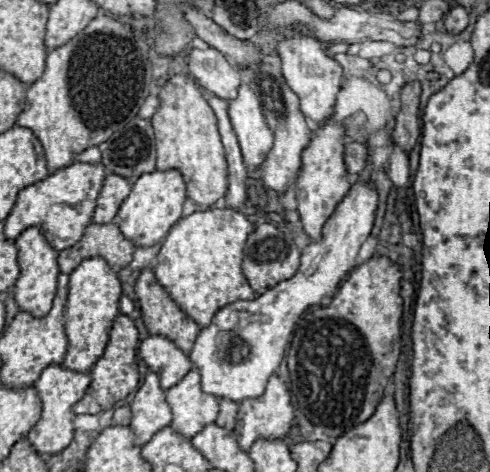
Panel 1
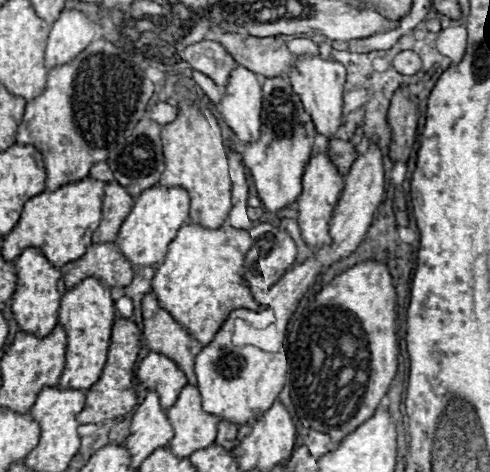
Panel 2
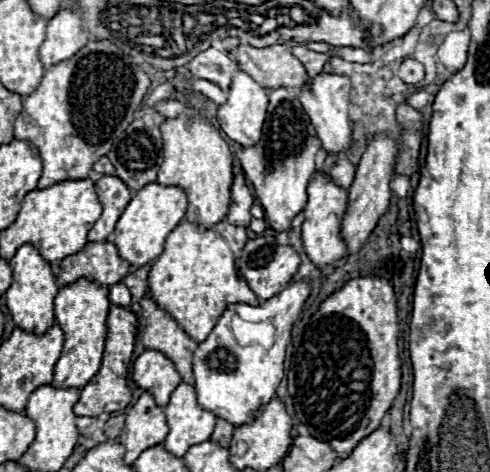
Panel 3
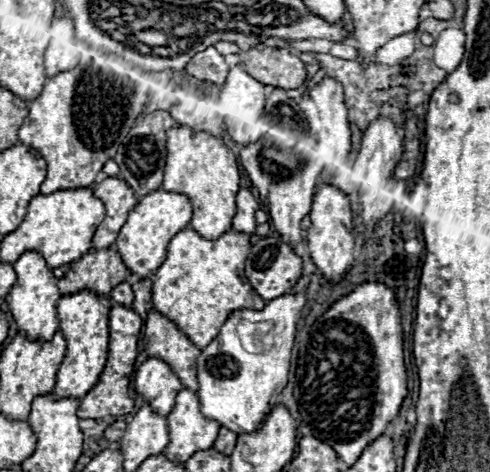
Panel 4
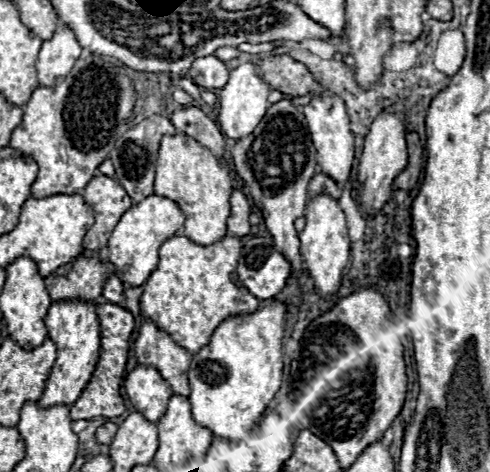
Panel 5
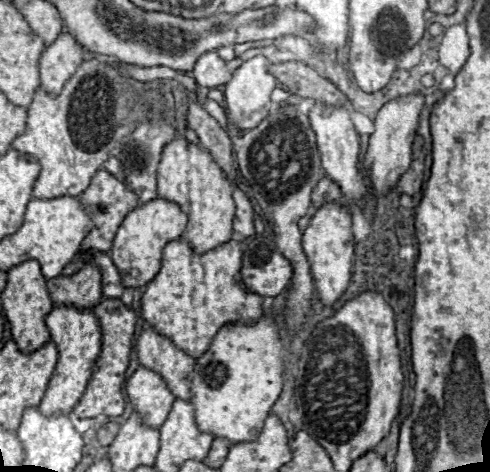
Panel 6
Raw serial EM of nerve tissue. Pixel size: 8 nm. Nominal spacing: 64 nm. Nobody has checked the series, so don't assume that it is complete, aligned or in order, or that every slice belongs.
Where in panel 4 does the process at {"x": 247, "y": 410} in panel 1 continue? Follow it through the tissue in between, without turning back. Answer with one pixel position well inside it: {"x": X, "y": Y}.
{"x": 263, "y": 454}

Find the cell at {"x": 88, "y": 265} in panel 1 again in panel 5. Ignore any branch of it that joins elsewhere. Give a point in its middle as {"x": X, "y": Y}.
{"x": 73, "y": 324}

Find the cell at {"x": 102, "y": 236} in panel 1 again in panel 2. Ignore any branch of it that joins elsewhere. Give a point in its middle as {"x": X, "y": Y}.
{"x": 106, "y": 261}

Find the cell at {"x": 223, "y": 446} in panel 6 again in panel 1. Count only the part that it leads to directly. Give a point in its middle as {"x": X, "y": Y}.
{"x": 228, "y": 415}

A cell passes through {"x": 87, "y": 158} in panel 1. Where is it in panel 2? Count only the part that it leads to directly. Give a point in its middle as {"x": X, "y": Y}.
{"x": 101, "y": 171}

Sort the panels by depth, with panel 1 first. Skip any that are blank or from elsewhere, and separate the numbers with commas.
1, 2, 3, 4, 5, 6

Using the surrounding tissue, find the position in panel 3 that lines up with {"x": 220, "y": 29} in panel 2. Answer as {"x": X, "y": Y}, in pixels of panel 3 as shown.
{"x": 223, "y": 37}

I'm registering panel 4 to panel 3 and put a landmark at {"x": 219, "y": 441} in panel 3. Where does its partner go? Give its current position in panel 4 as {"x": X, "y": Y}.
{"x": 223, "y": 443}

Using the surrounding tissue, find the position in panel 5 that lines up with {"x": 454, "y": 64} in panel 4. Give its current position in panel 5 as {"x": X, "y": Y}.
{"x": 455, "y": 68}

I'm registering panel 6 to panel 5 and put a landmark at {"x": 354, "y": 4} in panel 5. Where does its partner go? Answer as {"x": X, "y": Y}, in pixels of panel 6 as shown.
{"x": 357, "y": 2}

